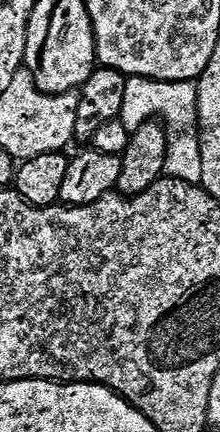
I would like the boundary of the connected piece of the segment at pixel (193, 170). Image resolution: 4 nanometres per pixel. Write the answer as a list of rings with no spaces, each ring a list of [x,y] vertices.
[[[126,78],[123,109],[119,118],[130,133],[145,123],[160,120],[167,137],[165,175],[171,179],[182,179],[185,183],[200,184],[203,177],[203,153],[197,118],[197,89],[192,82],[158,83],[156,79]]]

